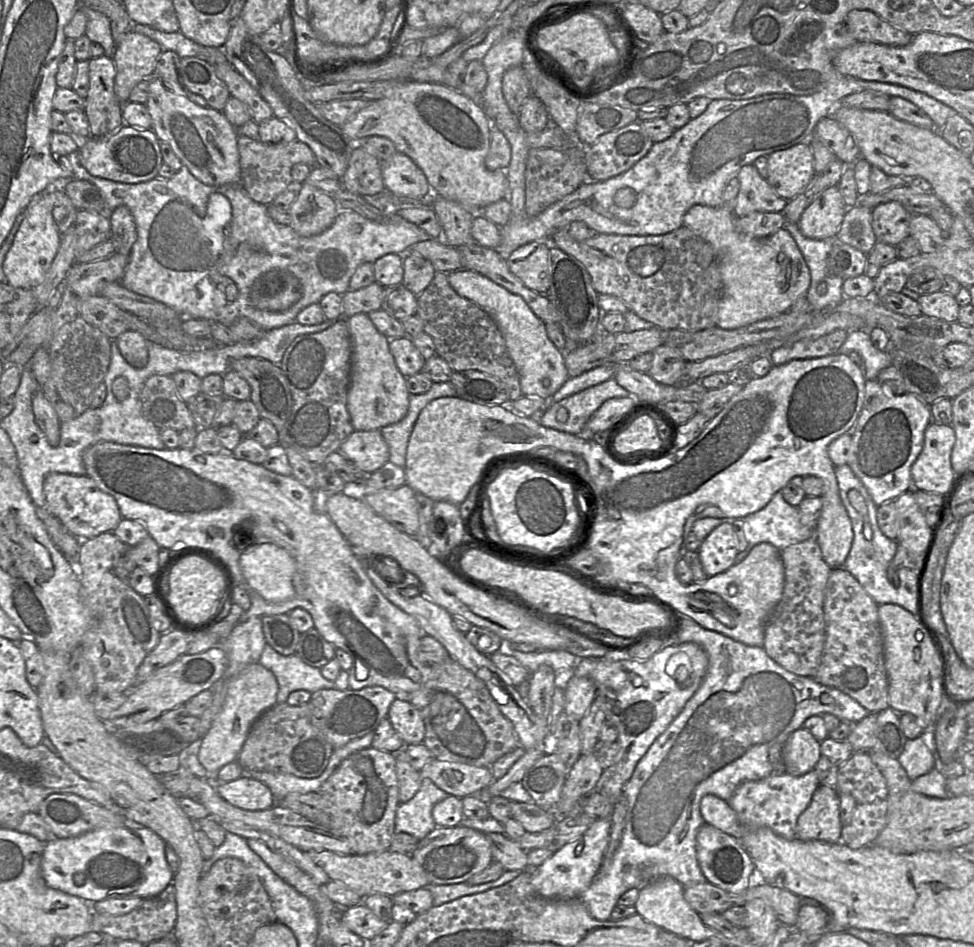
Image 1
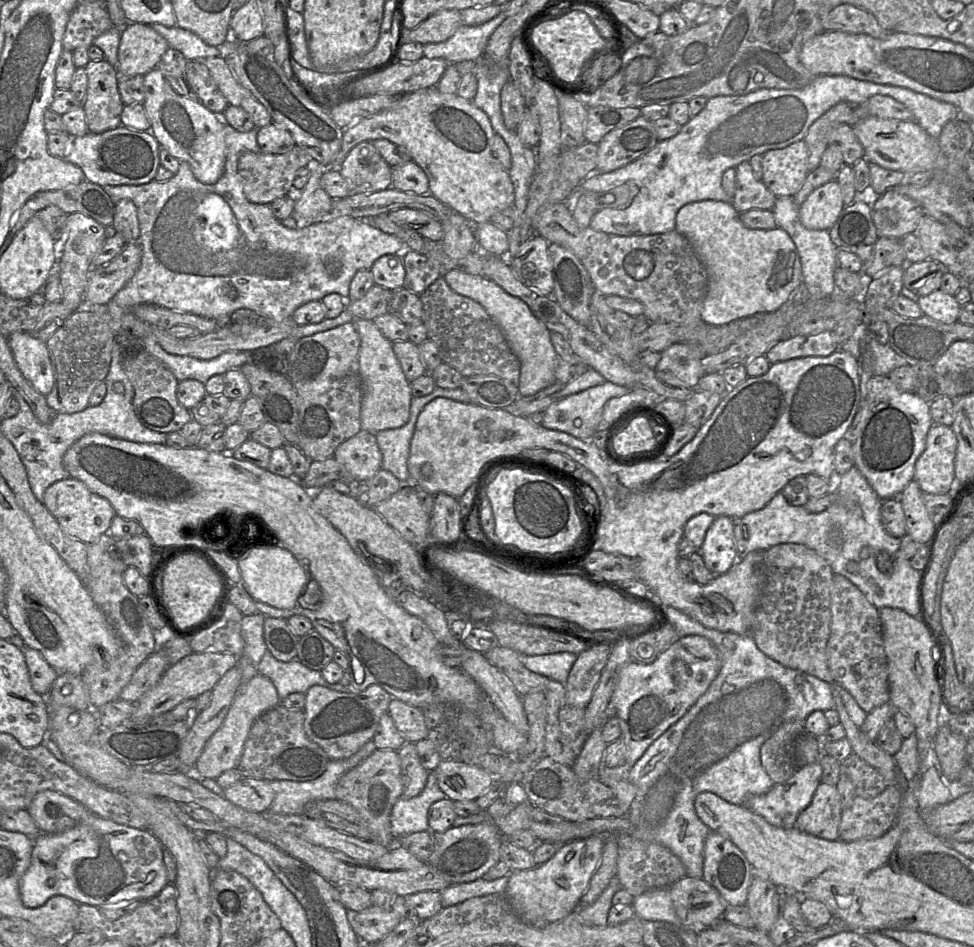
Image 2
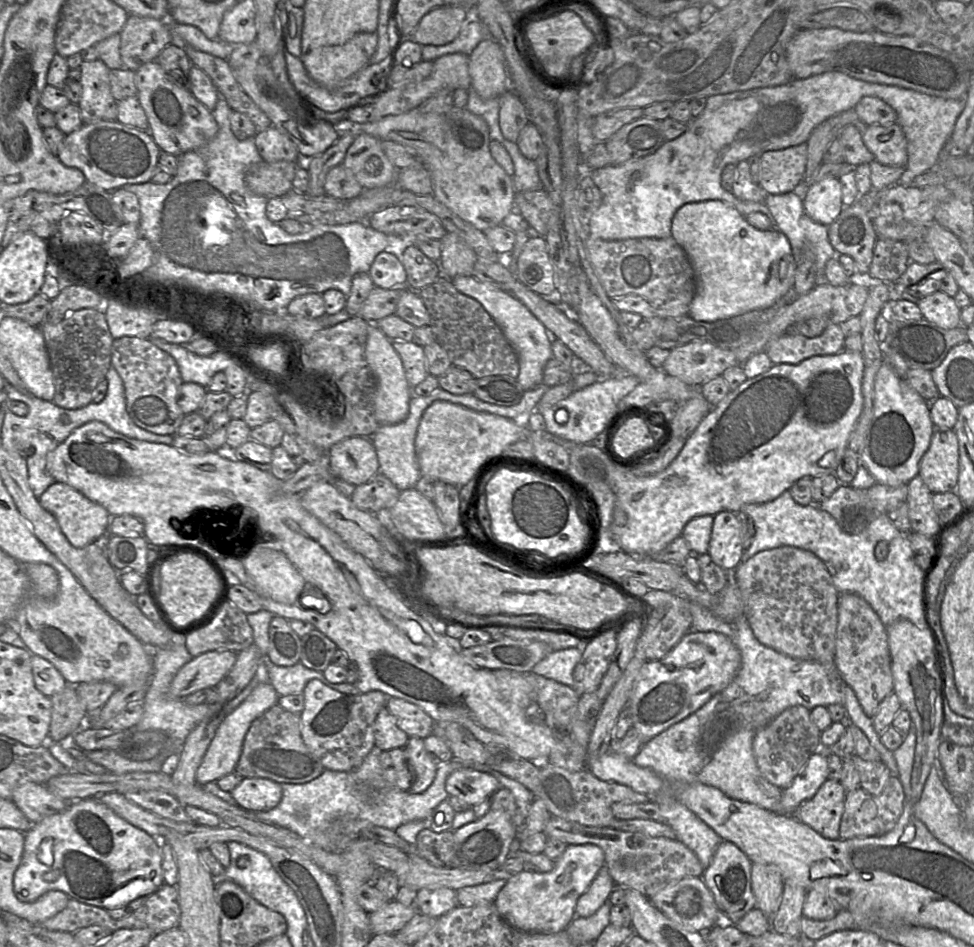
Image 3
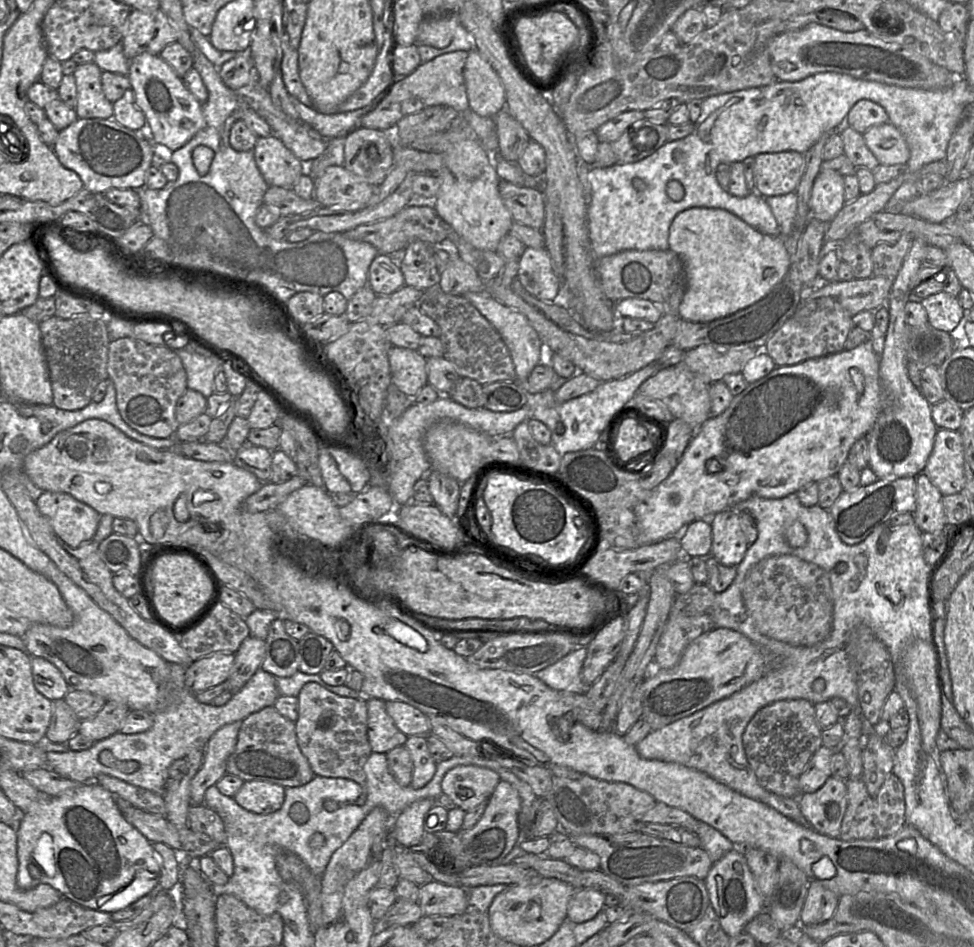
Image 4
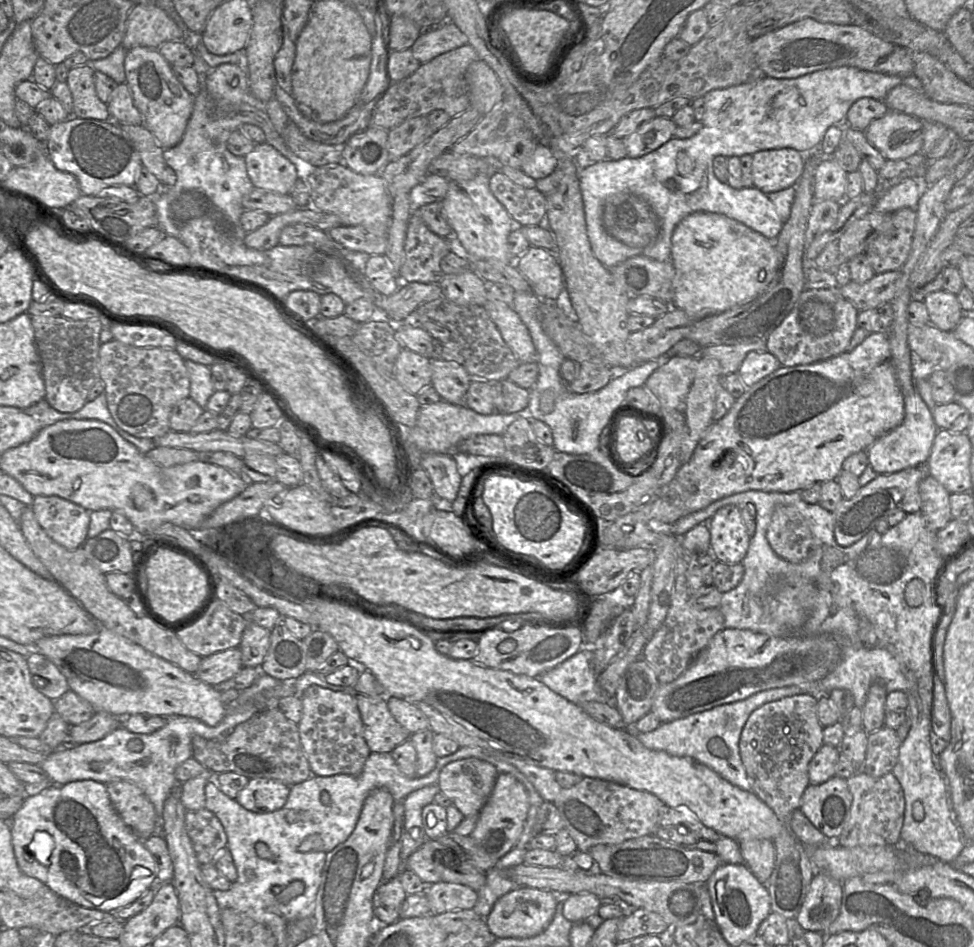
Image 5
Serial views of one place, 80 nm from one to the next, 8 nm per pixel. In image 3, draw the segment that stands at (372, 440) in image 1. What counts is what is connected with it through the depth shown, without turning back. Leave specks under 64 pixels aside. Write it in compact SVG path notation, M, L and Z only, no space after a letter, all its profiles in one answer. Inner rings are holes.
M349 437L327 451L331 478L341 479L354 486L369 482L379 473L376 449L368 437Z

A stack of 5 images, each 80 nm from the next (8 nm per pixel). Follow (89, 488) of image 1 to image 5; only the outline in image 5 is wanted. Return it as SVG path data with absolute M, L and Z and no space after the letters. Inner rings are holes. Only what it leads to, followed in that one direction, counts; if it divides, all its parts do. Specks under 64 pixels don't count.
M36 496L31 505L44 531L68 550L81 547L88 538L90 513L83 507L58 496Z

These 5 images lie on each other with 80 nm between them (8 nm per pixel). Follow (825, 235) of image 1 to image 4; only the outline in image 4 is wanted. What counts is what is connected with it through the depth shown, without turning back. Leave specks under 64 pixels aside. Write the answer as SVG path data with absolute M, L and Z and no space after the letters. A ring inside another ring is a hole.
M830 169L820 170L809 202L811 217L829 223L845 203L844 176Z

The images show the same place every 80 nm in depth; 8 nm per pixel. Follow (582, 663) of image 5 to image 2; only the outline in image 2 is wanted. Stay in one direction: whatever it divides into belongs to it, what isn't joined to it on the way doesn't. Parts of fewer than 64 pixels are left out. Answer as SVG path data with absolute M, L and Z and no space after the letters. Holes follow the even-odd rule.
M560 652L543 655L521 655L521 663L529 670L566 684L569 673L578 655Z

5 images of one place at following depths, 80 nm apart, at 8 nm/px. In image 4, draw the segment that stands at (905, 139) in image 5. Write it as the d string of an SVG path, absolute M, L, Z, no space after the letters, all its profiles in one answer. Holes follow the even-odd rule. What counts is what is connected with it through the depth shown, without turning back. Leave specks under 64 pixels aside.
M889 121L874 125L863 133L866 146L879 164L906 164L909 149L901 132Z

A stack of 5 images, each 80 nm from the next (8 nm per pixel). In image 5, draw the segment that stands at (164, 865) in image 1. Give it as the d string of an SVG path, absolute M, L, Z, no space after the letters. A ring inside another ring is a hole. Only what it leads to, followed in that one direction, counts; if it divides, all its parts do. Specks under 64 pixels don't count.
M94 780L31 790L10 820L19 869L85 908L115 912L157 884L157 864L114 809L106 784Z

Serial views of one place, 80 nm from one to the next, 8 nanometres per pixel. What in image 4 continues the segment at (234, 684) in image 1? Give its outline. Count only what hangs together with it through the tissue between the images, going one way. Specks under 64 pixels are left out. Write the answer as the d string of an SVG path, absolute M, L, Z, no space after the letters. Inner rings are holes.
M242 721L226 724L208 740L203 762L190 783L191 805L204 804L205 791L226 773L226 764L233 753Z

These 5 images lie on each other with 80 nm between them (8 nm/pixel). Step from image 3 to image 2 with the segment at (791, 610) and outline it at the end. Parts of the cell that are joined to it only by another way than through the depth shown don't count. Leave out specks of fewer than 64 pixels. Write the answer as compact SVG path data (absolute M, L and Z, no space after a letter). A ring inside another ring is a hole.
M784 543L776 545L768 550L765 550L764 552L761 552L761 562L759 566L759 595L753 615L751 635L754 638L757 647L764 654L779 662L783 666L813 675L825 682L839 685L835 683L828 664L828 640L831 630L831 591L833 576L833 570L827 563L827 561L817 552L803 544Z

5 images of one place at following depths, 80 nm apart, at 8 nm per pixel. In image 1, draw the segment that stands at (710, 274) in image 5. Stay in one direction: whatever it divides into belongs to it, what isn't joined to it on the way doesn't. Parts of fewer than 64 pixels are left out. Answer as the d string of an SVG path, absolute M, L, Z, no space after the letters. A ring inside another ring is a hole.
M692 206L683 217L683 226L710 243L718 255L723 293L716 326L737 329L786 313L793 303L807 294L811 282L809 268L791 234L784 228L765 238L739 233L734 215L726 207Z

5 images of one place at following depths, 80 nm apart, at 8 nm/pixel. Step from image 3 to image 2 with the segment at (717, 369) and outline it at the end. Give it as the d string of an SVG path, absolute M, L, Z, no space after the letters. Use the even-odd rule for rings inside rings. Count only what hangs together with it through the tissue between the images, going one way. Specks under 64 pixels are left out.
M673 344L661 352L661 359L655 368L656 376L672 386L698 388L698 382L705 374L702 366L705 356L698 344Z

